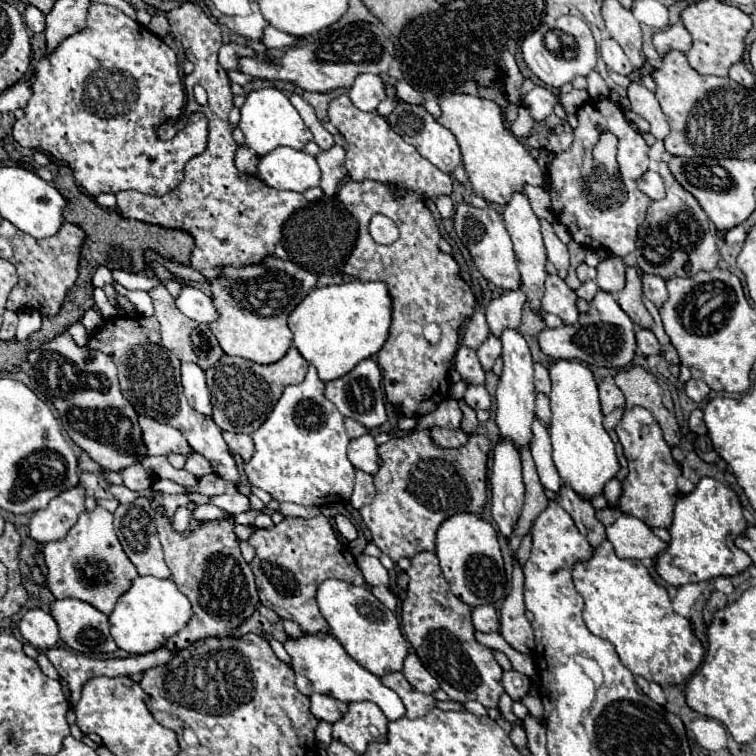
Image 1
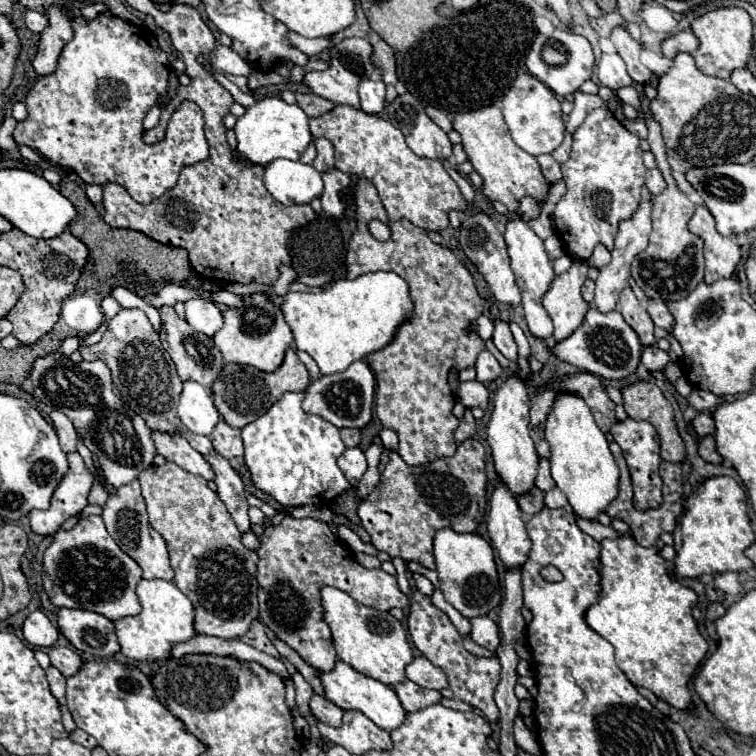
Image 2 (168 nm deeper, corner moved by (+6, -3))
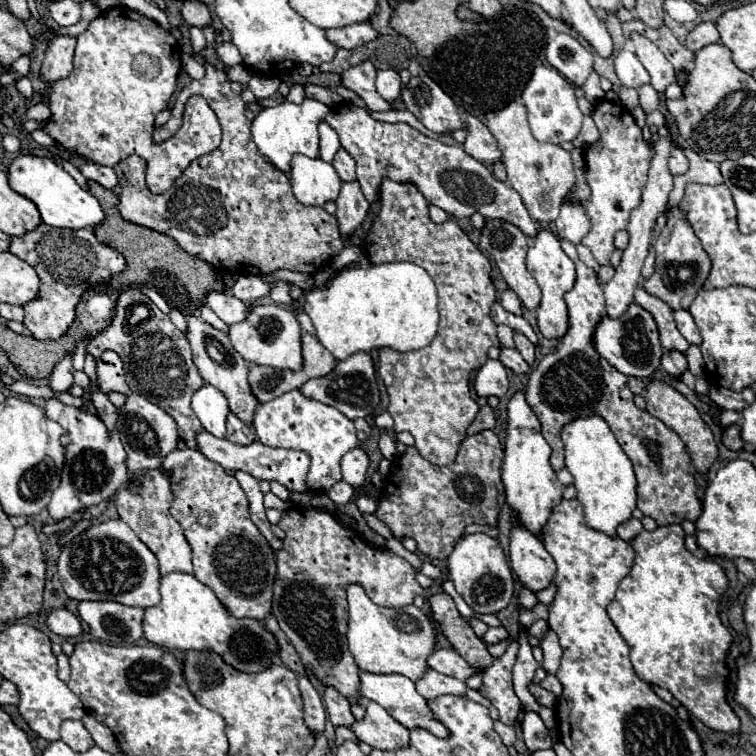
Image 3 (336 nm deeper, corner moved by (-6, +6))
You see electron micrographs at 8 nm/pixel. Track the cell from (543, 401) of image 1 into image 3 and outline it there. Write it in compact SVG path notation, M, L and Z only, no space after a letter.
M504 289L502 291L502 307L514 315L522 315L522 303L518 299L518 295L512 289Z

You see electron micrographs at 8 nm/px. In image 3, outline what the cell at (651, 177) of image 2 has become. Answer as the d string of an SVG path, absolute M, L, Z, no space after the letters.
M674 147L672 155L670 155L670 171L672 171L672 175L682 175L688 171L688 159L686 159L684 151L678 147Z

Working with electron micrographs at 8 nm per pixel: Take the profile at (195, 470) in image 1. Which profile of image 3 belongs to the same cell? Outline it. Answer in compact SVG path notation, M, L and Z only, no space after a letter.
M182 449L174 451L164 459L164 469L172 471L170 485L174 493L172 503L172 517L182 525L186 541L192 547L194 553L194 577L208 585L212 591L216 591L218 599L232 611L236 617L254 617L264 619L270 613L272 607L272 585L276 579L276 555L264 535L258 531L258 527L252 523L248 513L248 499L236 481L234 475L228 475L226 469L208 457L204 457L200 451L194 449Z

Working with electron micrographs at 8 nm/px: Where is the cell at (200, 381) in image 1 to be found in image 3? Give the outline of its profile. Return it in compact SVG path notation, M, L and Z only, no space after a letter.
M208 383L200 387L192 397L192 409L208 433L226 437L226 415L230 411L228 401L224 399L224 395L220 395L220 391L216 391L216 387Z

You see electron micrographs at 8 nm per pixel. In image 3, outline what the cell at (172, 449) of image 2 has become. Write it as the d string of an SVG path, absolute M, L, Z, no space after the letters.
M202 431L198 437L196 437L198 445L200 445L200 451L220 463L224 469L240 469L240 471L246 471L250 475L254 475L256 479L266 479L266 481L278 481L282 485L288 487L288 491L298 491L298 493L308 493L310 487L306 483L306 473L308 473L308 467L310 467L310 455L306 451L296 451L296 449L282 449L282 447L266 447L262 445L260 441L254 441L250 445L236 445L228 439L220 439L220 437L214 437L206 431Z

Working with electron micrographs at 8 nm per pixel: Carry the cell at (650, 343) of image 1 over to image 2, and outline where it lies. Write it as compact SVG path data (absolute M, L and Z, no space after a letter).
M656 344L652 346L646 346L642 350L642 364L648 368L648 370L664 370L664 366L670 362L670 356L668 352L660 350Z

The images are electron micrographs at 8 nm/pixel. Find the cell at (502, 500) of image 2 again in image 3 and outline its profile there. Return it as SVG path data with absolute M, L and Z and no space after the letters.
M512 527L510 565L522 585L532 593L546 589L556 575L556 563L542 541L524 527Z

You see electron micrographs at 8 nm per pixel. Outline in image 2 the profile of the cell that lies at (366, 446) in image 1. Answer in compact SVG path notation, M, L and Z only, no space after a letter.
M346 448L342 452L342 456L338 458L338 466L340 470L344 472L346 480L356 486L358 480L362 478L362 474L368 470L368 462L366 462L366 456L360 448Z

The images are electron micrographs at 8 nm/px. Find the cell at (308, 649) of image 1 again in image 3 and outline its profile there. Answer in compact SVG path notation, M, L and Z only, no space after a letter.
M362 671L360 673L360 681L362 681L360 693L366 699L372 699L378 705L382 705L406 729L414 729L414 727L416 729L426 729L426 731L430 731L436 737L446 737L448 735L448 729L432 715L432 711L428 707L428 701L416 691L414 683L408 677L404 677L404 675L374 675L374 673L364 673Z

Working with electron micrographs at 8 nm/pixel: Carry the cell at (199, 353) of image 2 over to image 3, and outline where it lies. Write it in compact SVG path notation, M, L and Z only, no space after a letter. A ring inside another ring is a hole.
M188 317L188 333L186 333L186 337L188 337L190 345L192 345L194 363L196 363L198 371L200 371L200 375L204 377L204 381L214 385L218 391L222 391L226 395L230 411L240 421L244 421L246 425L252 425L254 411L260 405L260 401L256 399L256 395L250 389L248 365L244 361L244 357L232 347L228 335L224 331L220 331L220 329L214 329L206 321L200 321L198 317ZM208 351L210 351L210 355L208 355Z

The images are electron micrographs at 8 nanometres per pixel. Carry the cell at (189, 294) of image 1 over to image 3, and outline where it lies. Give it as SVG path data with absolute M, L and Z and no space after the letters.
M208 293L204 303L228 325L244 321L250 313L250 309L244 301L240 301L232 295L226 295L226 293Z

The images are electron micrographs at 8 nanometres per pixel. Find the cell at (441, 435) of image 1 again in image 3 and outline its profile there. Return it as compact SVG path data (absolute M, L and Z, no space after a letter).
M384 179L380 193L380 213L366 237L370 263L390 263L390 261L412 261L428 271L438 289L438 309L440 309L440 329L428 347L410 353L398 353L392 349L380 349L378 353L378 375L382 377L389 395L388 413L394 419L394 431L408 431L414 437L414 447L418 453L434 465L450 465L456 459L458 445L466 437L466 427L474 421L478 413L478 403L470 397L470 375L480 369L488 359L488 349L498 345L496 323L490 319L490 305L496 301L496 289L490 279L492 265L488 257L468 239L468 235L452 221L434 223L428 217L428 201L412 183L396 183Z

